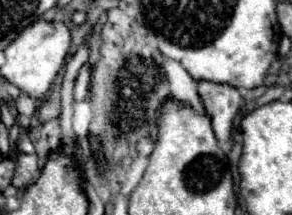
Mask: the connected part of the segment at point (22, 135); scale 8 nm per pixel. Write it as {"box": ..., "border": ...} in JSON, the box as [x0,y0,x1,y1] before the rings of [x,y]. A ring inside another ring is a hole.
{"box":[17,125,35,154],"border":[[[20,125],[17,147],[19,148],[20,152],[25,154],[35,154],[35,148],[32,145],[32,142],[29,140],[29,130],[23,125]]]}

